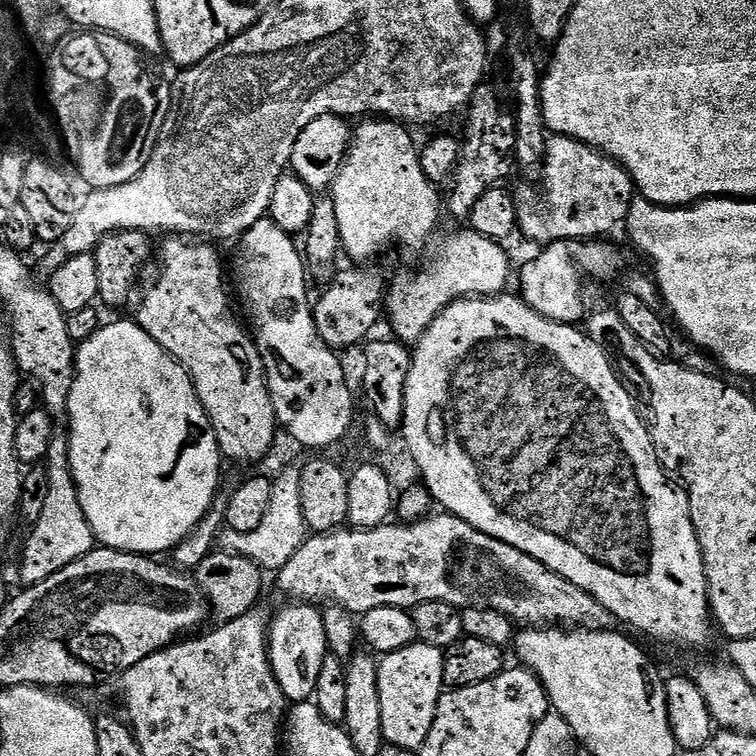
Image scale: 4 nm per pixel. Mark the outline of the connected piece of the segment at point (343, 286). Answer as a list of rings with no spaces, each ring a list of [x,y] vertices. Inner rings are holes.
[[[376,266],[341,267],[332,283],[323,289],[324,297],[315,301],[312,317],[318,334],[326,346],[340,354],[343,348],[363,345],[373,335],[372,327],[382,320],[382,305],[386,300],[384,272]],[[372,332],[372,333],[371,333]]]

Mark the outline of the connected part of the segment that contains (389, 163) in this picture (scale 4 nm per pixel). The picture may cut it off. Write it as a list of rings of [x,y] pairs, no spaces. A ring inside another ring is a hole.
[[[372,118],[359,129],[355,129],[352,142],[348,145],[348,153],[344,155],[344,167],[340,173],[336,175],[336,180],[332,183],[330,189],[330,199],[334,202],[334,210],[338,210],[338,234],[340,235],[340,243],[346,256],[349,256],[349,261],[352,262],[372,262],[379,252],[384,252],[387,248],[392,248],[396,243],[400,243],[402,247],[409,248],[410,251],[416,252],[432,235],[436,232],[436,227],[440,224],[440,212],[442,216],[442,196],[436,193],[437,185],[428,180],[426,174],[423,173],[422,162],[420,161],[421,153],[418,151],[418,144],[412,141],[412,136],[407,127],[403,123],[390,120],[387,118]]]

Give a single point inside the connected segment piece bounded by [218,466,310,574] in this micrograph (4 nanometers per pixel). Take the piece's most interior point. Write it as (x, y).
(283, 531)

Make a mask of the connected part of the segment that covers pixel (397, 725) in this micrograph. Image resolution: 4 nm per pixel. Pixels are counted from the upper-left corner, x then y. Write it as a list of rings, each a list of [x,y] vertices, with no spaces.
[[[415,643],[381,655],[378,660],[378,698],[382,702],[382,734],[385,744],[415,753],[426,742],[434,714],[445,691],[444,658],[441,649]]]

